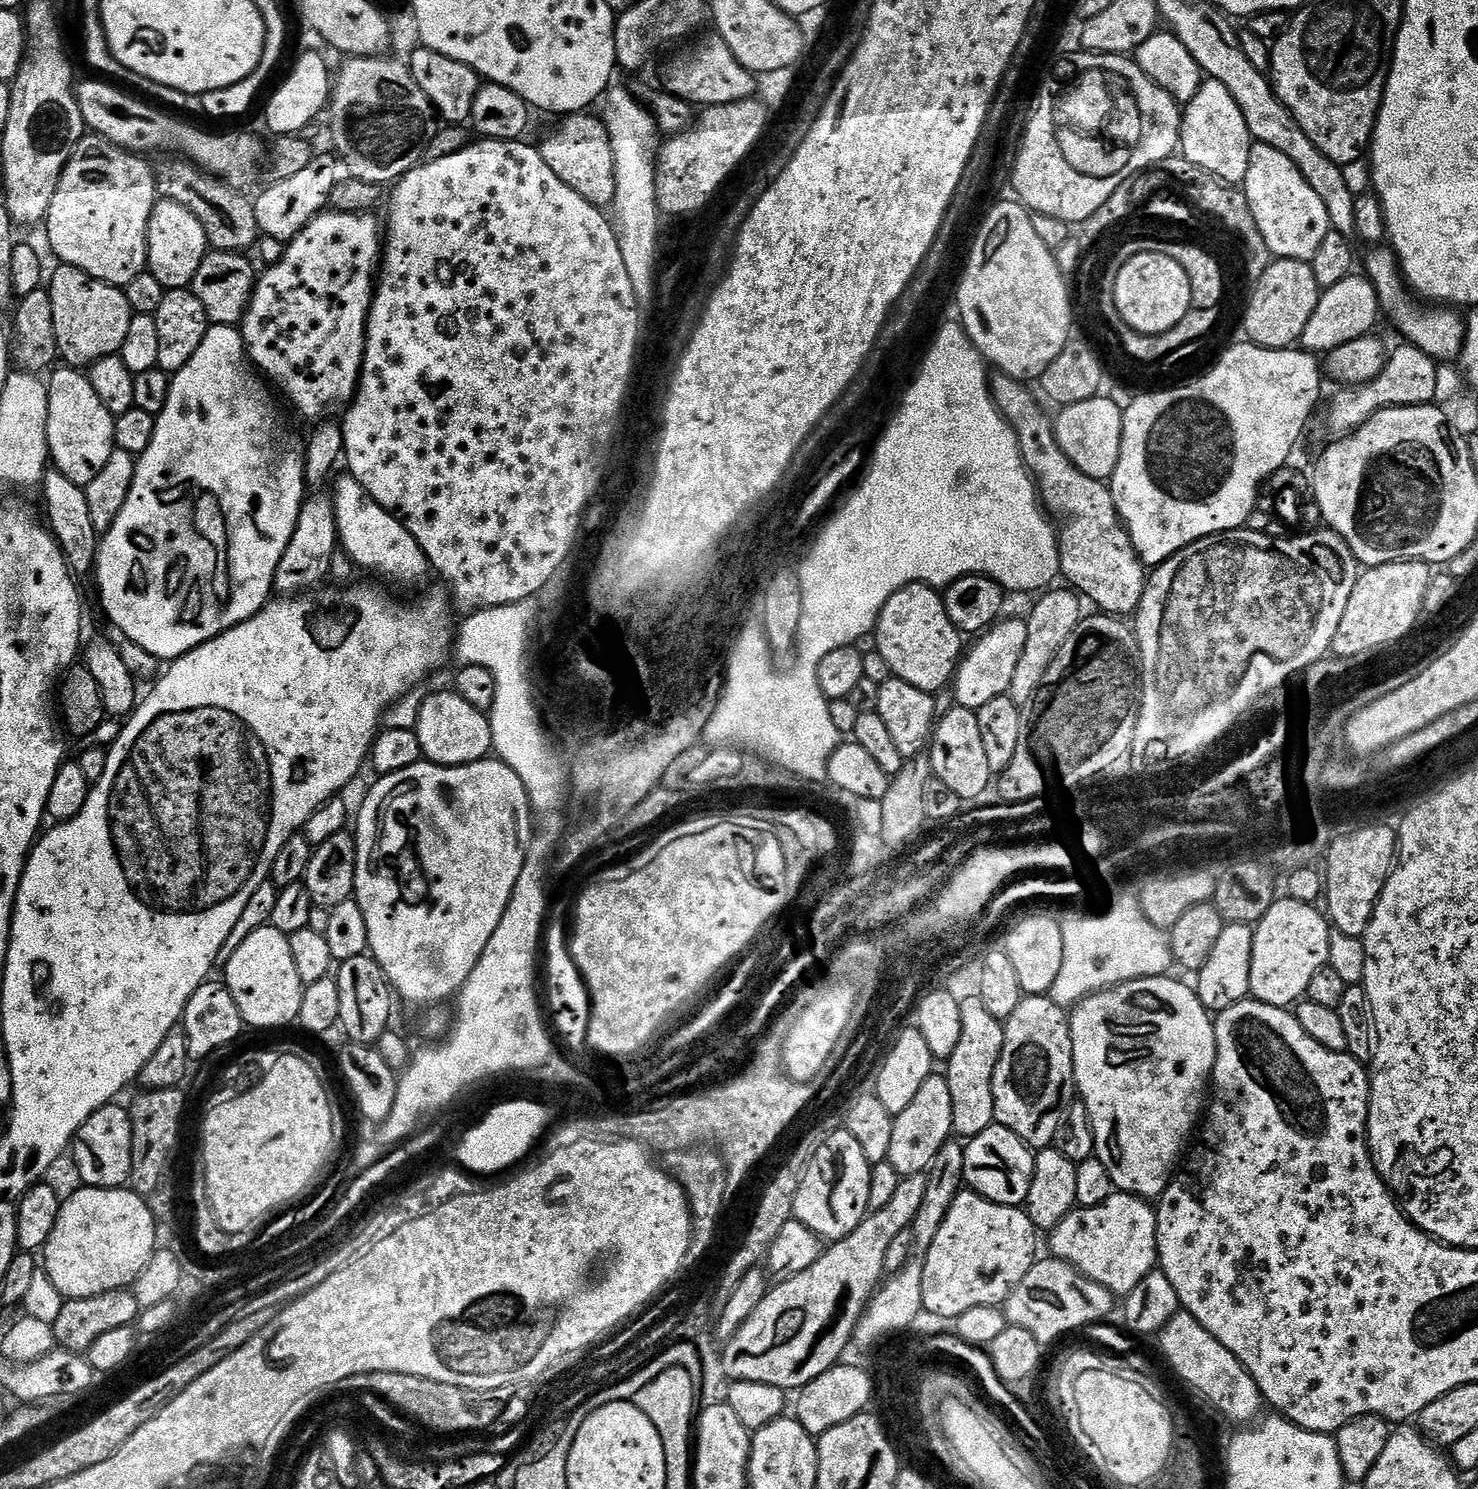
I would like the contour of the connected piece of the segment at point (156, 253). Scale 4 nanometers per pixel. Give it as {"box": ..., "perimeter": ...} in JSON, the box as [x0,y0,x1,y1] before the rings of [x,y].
{"box":[147,199,209,290],"perimeter":[[[157,199],[148,227],[147,271],[152,273],[166,290],[188,288],[194,274],[198,274],[198,266],[202,266],[202,258],[208,255],[209,251],[206,230],[190,210],[186,210],[186,206],[180,206],[178,202]]]}

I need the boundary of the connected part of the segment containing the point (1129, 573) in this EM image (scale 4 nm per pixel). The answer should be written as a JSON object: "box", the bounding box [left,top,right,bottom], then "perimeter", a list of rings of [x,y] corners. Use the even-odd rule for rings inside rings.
{"box":[990,374,1146,618],"perimeter":[[[996,374],[991,377],[990,387],[992,399],[995,400],[997,408],[1004,416],[1004,419],[1012,425],[1016,437],[1020,439],[1020,453],[1024,458],[1024,464],[1032,473],[1037,485],[1038,494],[1043,505],[1049,513],[1057,512],[1064,516],[1064,525],[1059,525],[1058,539],[1060,542],[1060,576],[1065,580],[1085,601],[1093,600],[1099,611],[1104,614],[1111,614],[1117,618],[1128,618],[1135,613],[1136,608],[1142,602],[1142,594],[1146,583],[1146,565],[1140,560],[1140,556],[1134,550],[1132,539],[1127,531],[1119,530],[1118,517],[1116,515],[1116,503],[1112,497],[1111,487],[1103,480],[1095,480],[1070,462],[1066,454],[1062,454],[1062,446],[1056,437],[1056,425],[1053,417],[1044,413],[1042,405],[1036,401],[1037,393],[1031,392],[1027,383],[1018,381],[1013,376]]]}

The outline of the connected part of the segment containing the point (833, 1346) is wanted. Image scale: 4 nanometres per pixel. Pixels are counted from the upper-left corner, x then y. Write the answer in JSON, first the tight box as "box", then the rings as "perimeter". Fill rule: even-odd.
{"box":[723,1172,928,1390],"perimeter":[[[923,1172],[913,1176],[905,1176],[898,1182],[898,1190],[894,1198],[890,1198],[890,1206],[882,1206],[882,1210],[865,1216],[863,1222],[846,1238],[829,1243],[826,1250],[809,1269],[794,1274],[788,1280],[769,1287],[766,1298],[758,1302],[758,1310],[742,1322],[738,1334],[723,1345],[724,1372],[729,1381],[762,1382],[766,1386],[778,1386],[785,1390],[805,1388],[818,1374],[826,1374],[826,1370],[835,1368],[841,1363],[848,1344],[853,1343],[856,1335],[856,1324],[864,1315],[868,1301],[881,1287],[885,1275],[884,1259],[894,1238],[902,1231],[911,1229],[914,1218],[918,1218],[918,1210],[922,1210],[922,1202],[926,1199],[928,1177]]]}

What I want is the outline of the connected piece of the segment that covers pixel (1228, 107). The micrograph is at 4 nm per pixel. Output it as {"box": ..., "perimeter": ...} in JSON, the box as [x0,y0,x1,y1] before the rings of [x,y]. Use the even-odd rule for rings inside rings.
{"box":[1179,79,1253,186],"perimeter":[[[1205,79],[1198,94],[1194,94],[1191,102],[1182,108],[1179,151],[1183,159],[1214,174],[1225,184],[1240,186],[1246,178],[1246,166],[1250,162],[1253,143],[1246,118],[1242,118],[1242,110],[1238,110],[1238,102],[1234,102],[1230,90],[1226,90],[1222,82]]]}

